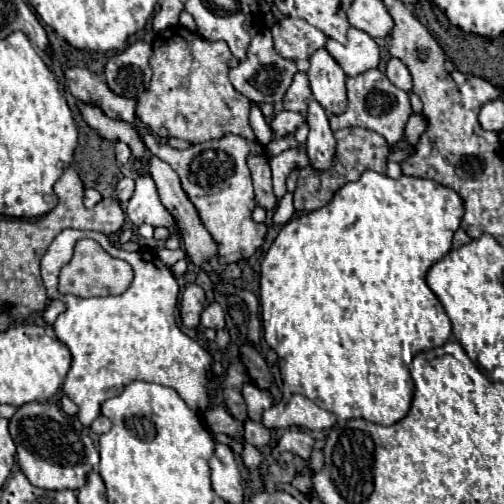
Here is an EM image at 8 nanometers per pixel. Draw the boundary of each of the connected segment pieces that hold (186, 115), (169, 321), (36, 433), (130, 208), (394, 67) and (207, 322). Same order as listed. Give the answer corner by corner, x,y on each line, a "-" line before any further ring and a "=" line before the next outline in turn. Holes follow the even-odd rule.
174,26
156,34
152,48
152,82
136,106
136,116
142,124
156,136
176,136
190,144
218,140
226,134
256,140
248,124
250,100
236,92
228,80
228,72
238,60
224,42
210,42
184,26
=
62,230
54,242
50,244
48,252
42,258
42,280
44,286
48,290
48,298
50,300
62,300
66,302
66,312
60,314
54,322
54,332
56,338
60,342
64,342
70,348
72,354
72,366
70,372
66,374
64,380
64,394
78,406
78,418
84,426
90,426
98,414
100,414
100,406
104,400
117,396
118,392
128,386
134,380
142,380
142,382
154,382
154,384
162,384
162,386
170,386
178,392
178,396
188,404
190,410
194,410
196,414
202,414
208,408
208,392
206,392
206,382
208,382
208,370
212,366
212,356
192,338
188,338
176,324
174,318
174,308
176,308
176,298
178,298
178,282
172,274
172,270
162,264
162,260
158,258
158,266
152,262
152,258
144,252
126,252
126,250
118,250
112,246
112,242
100,234
100,232
86,232
86,230
-
82,238
92,238
96,240
112,258
120,258
126,260
132,270
134,270
134,282
130,284
130,288
120,294
120,296
112,296
112,298
80,298
80,296
72,296
72,294
60,294
58,292
58,272
64,264
70,262
72,258
72,250
76,246
78,240
=
30,402
20,406
10,422
10,436
16,444
16,458
24,476
38,488
78,490
86,484
86,474
98,466
98,450
88,432
78,432
70,418
52,402
=
146,172
136,178
136,190
126,206
126,216
134,226
140,226
140,224
150,224
154,228
174,226
172,214
160,204
154,180
=
391,58
386,64
385,74
394,86
398,86
400,90
404,90
408,94
412,92
412,76
400,60
=
210,304
202,312
202,326
224,330
226,328
226,312
220,304

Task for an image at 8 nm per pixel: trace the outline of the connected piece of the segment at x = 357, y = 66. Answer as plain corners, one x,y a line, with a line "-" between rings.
358,28
348,30
348,42
340,44
336,40
326,42
330,56
342,66
346,76
358,76
370,68
378,66
380,50
372,36

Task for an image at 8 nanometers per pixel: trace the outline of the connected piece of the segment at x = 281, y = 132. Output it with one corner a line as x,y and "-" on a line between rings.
280,110
270,118
270,128
274,130
274,134
278,136
288,136
294,134
294,130
304,122
302,114
296,112
288,112
288,110

